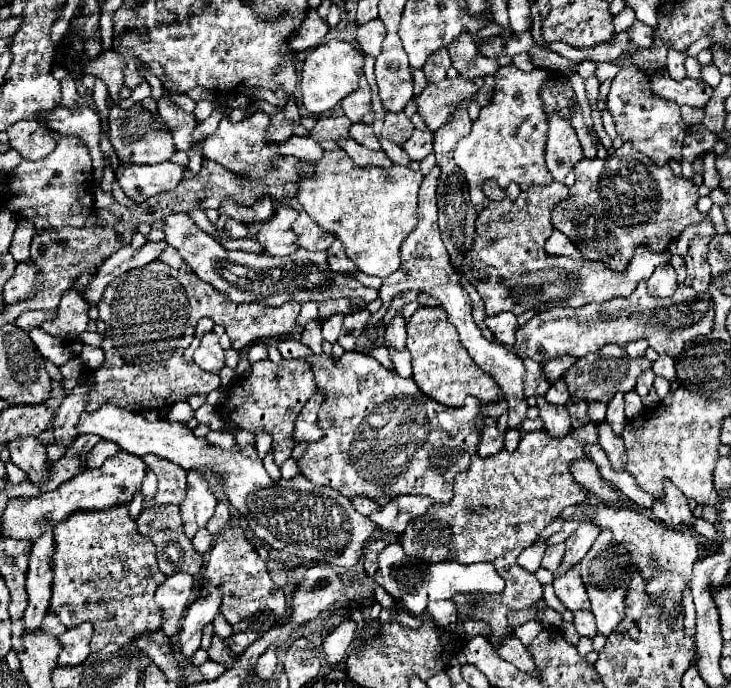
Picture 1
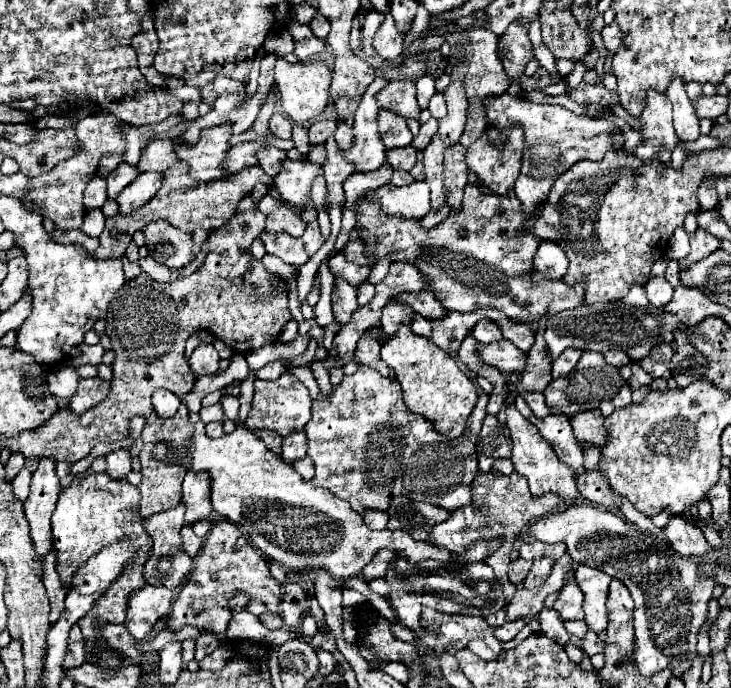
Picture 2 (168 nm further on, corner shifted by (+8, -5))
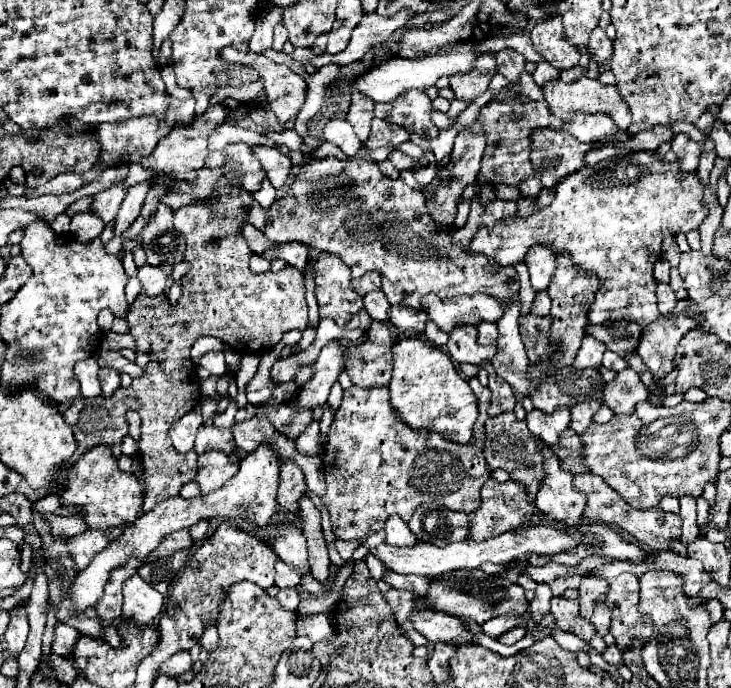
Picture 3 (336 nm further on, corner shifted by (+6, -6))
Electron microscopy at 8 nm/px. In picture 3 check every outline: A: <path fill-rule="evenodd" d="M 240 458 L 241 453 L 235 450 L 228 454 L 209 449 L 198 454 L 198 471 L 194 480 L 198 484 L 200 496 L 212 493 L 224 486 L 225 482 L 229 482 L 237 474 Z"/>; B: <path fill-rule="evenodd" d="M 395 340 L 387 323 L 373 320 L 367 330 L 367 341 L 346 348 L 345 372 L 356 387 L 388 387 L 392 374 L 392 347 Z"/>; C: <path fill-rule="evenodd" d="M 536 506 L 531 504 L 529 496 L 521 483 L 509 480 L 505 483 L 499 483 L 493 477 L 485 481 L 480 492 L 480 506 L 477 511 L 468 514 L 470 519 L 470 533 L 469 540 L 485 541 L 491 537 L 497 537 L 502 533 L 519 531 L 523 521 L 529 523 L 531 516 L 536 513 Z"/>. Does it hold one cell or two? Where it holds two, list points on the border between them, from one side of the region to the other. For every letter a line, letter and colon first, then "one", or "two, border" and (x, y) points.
A: one
B: one
C: one

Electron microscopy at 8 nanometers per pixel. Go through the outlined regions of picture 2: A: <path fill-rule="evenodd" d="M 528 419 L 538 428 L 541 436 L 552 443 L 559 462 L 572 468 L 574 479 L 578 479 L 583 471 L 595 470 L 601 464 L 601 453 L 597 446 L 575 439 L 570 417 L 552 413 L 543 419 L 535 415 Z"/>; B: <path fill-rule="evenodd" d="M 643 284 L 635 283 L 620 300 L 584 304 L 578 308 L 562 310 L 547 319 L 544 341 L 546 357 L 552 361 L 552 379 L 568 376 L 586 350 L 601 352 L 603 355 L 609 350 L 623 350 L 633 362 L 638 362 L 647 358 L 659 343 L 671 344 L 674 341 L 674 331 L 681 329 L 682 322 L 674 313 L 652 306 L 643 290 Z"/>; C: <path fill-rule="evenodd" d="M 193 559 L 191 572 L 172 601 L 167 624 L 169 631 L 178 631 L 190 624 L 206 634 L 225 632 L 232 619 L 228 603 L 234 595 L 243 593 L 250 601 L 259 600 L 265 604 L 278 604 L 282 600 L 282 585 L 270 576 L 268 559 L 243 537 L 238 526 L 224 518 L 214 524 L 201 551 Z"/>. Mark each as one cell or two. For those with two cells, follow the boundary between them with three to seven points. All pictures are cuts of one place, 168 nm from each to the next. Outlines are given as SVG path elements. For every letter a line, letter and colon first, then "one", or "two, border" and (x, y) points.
A: two, border (581, 442), (579, 444), (583, 450), (584, 470)
B: two, border (581, 353), (577, 349), (566, 348), (552, 361)
C: one

